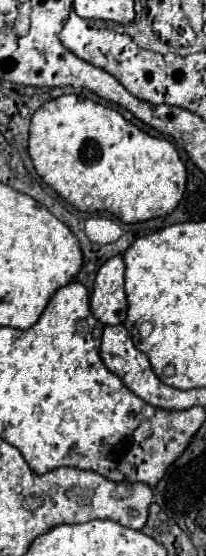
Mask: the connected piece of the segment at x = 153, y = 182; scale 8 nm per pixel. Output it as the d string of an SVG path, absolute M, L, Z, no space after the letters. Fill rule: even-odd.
M78 94L58 96L34 112L28 152L42 180L68 204L82 212L110 212L126 224L170 214L178 206L186 188L186 168L168 140L142 132L114 108L96 104Z

